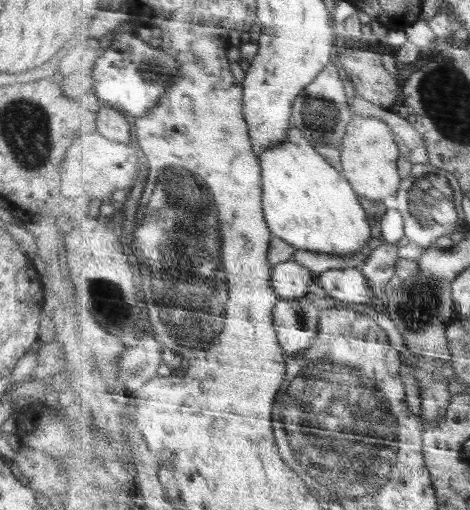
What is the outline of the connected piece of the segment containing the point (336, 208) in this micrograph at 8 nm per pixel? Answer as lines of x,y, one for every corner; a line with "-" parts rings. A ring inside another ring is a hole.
292,126
287,141
284,141
283,145
276,145
260,156
260,159
263,167
263,205
274,236
287,240
298,249
342,257
354,257
373,239
366,208
362,206
356,189
345,173
332,166
332,163
320,154
317,147
304,136
303,130

